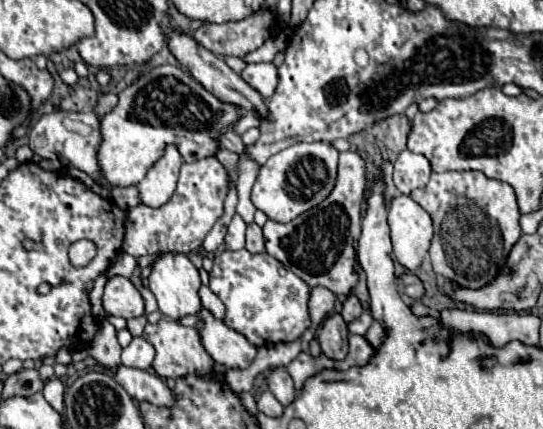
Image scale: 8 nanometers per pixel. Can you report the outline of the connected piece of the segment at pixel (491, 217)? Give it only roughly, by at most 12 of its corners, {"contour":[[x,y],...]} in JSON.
{"contour":[[432,173],[410,197],[434,221],[434,273],[496,279],[522,237],[514,189]]}

